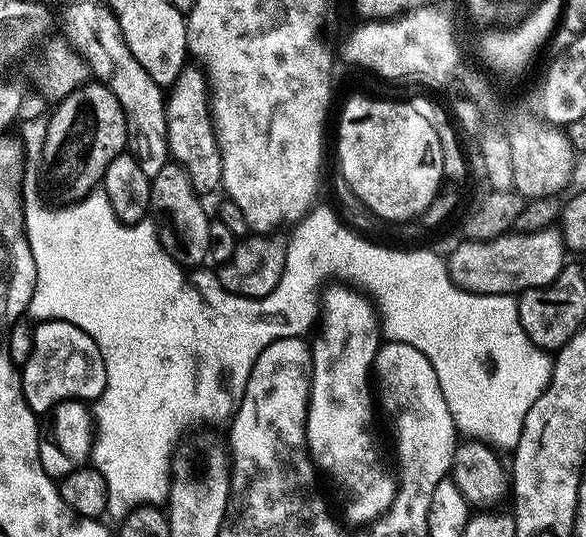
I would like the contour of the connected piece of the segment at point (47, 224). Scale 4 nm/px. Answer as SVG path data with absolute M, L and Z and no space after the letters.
M90 196L82 198L76 204L62 205L57 208L54 214L45 206L28 207L25 215L25 228L29 236L29 247L31 248L31 256L35 260L35 272L37 273L37 283L29 301L28 313L34 314L34 319L37 320L66 322L67 324L75 324L75 328L83 328L83 332L87 332L87 336L91 336L91 340L95 340L95 344L103 356L103 364L107 368L107 384L91 406L95 427L91 466L101 472L103 480L109 486L108 517L120 520L127 517L132 510L137 509L140 505L160 507L162 503L168 503L169 491L167 487L171 482L170 471L173 468L175 447L182 441L181 430L191 429L192 422L196 422L199 426L203 425L204 422L228 423L236 414L238 406L241 405L241 398L245 395L245 382L251 376L253 360L259 356L259 352L263 348L267 348L267 344L271 344L275 340L308 335L308 330L312 326L314 329L319 318L319 295L322 293L323 287L332 282L344 284L360 292L372 303L379 319L380 333L388 341L411 344L411 348L419 348L419 352L423 352L423 356L427 356L427 360L431 360L431 368L435 368L435 376L439 376L439 388L445 394L447 408L451 412L451 420L466 439L485 442L488 446L501 452L511 452L517 447L519 432L523 432L523 420L527 416L531 404L535 404L535 400L539 400L539 396L547 388L549 372L553 370L550 355L540 346L535 345L527 336L527 332L523 332L523 324L519 320L519 312L517 311L517 298L511 294L472 294L466 290L461 290L449 279L449 268L442 255L440 258L433 250L392 250L389 246L380 246L377 242L356 238L337 219L337 214L331 207L321 205L314 205L313 209L292 227L293 235L288 235L285 247L283 276L279 276L277 287L260 300L227 293L221 287L221 281L205 268L194 269L190 273L193 275L188 278L185 275L188 273L174 262L170 255L165 253L161 245L158 245L157 231L151 228L148 221L136 222L133 227L126 228L111 213L109 202L103 196Z

